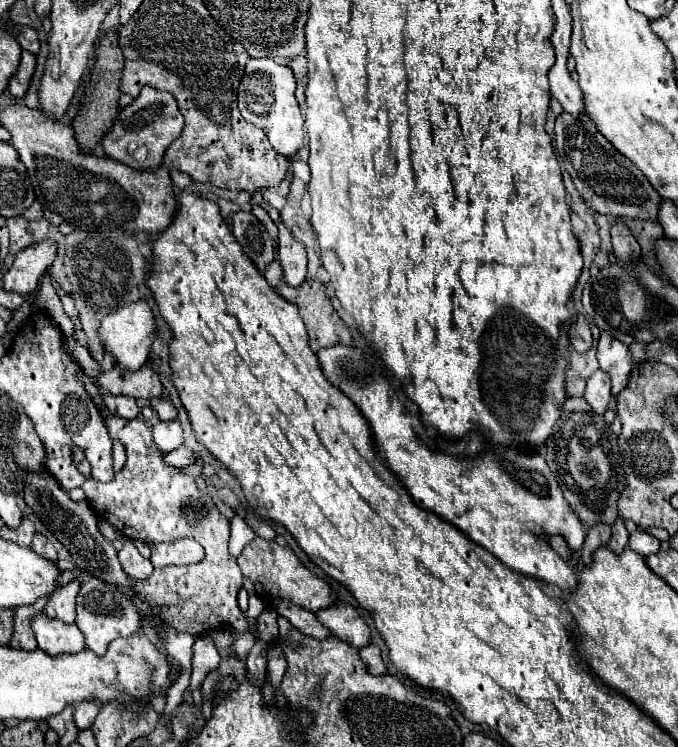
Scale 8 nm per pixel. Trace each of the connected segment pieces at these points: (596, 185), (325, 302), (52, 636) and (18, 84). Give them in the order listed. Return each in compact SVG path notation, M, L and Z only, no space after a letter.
M562 112L556 118L554 140L558 158L562 160L564 168L574 180L576 190L586 198L590 208L594 208L600 214L658 222L662 198L652 188L648 178L644 178L644 174L596 130L590 118Z
M316 278L312 280L306 280L304 284L300 284L298 288L292 288L288 284L282 284L280 286L280 296L292 304L298 306L300 310L300 316L306 324L306 332L308 332L308 342L310 342L310 348L314 352L318 352L320 348L324 346L332 346L332 344L350 344L352 342L352 334L350 334L350 326L338 316L336 308L334 308L334 296L328 294L326 290L326 284L318 282Z
M40 614L32 620L32 630L36 634L38 648L46 654L76 654L86 648L84 636L76 624L64 624Z
M28 50L22 52L22 60L20 60L20 66L18 66L18 72L16 76L10 80L10 94L16 96L16 98L24 98L24 94L28 92L28 86L30 86L30 80L32 80L32 74L34 74L34 68L36 68L36 56Z

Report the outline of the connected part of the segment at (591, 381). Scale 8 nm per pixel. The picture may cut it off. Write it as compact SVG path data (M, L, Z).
M602 370L594 372L586 382L584 398L592 406L594 412L604 414L608 408L608 400L610 400L610 376Z

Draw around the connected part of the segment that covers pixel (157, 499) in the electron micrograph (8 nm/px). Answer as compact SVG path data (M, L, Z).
M80 372L80 380L84 382L96 406L104 412L110 436L122 440L126 446L126 464L114 476L114 480L106 484L96 482L96 492L86 492L90 506L96 508L96 514L102 520L110 522L130 538L140 538L144 542L172 542L176 538L188 536L196 538L206 550L204 560L196 566L168 566L166 570L154 570L150 578L135 582L136 594L146 602L160 606L160 616L172 628L184 630L192 636L202 636L220 626L232 628L240 634L248 632L248 622L236 600L244 576L236 564L236 558L228 554L228 518L216 508L216 504L200 494L198 484L190 474L164 462L164 456L152 442L152 426L140 418L126 422L122 418L110 416L94 382L84 372Z

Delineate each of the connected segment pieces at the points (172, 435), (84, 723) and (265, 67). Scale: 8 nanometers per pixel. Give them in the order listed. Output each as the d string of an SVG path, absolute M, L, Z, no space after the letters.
M178 418L174 420L168 420L168 422L158 422L154 426L154 442L156 446L166 454L174 448L178 448L184 438L182 438L182 426L178 422Z
M92 700L76 704L76 706L74 706L74 724L76 724L76 728L78 728L78 730L90 728L98 712L100 712L100 706L98 706L96 702L92 702Z
M250 58L238 86L238 108L242 118L262 128L270 144L284 156L292 156L304 146L304 118L294 98L294 90L296 78L292 70L270 58Z

